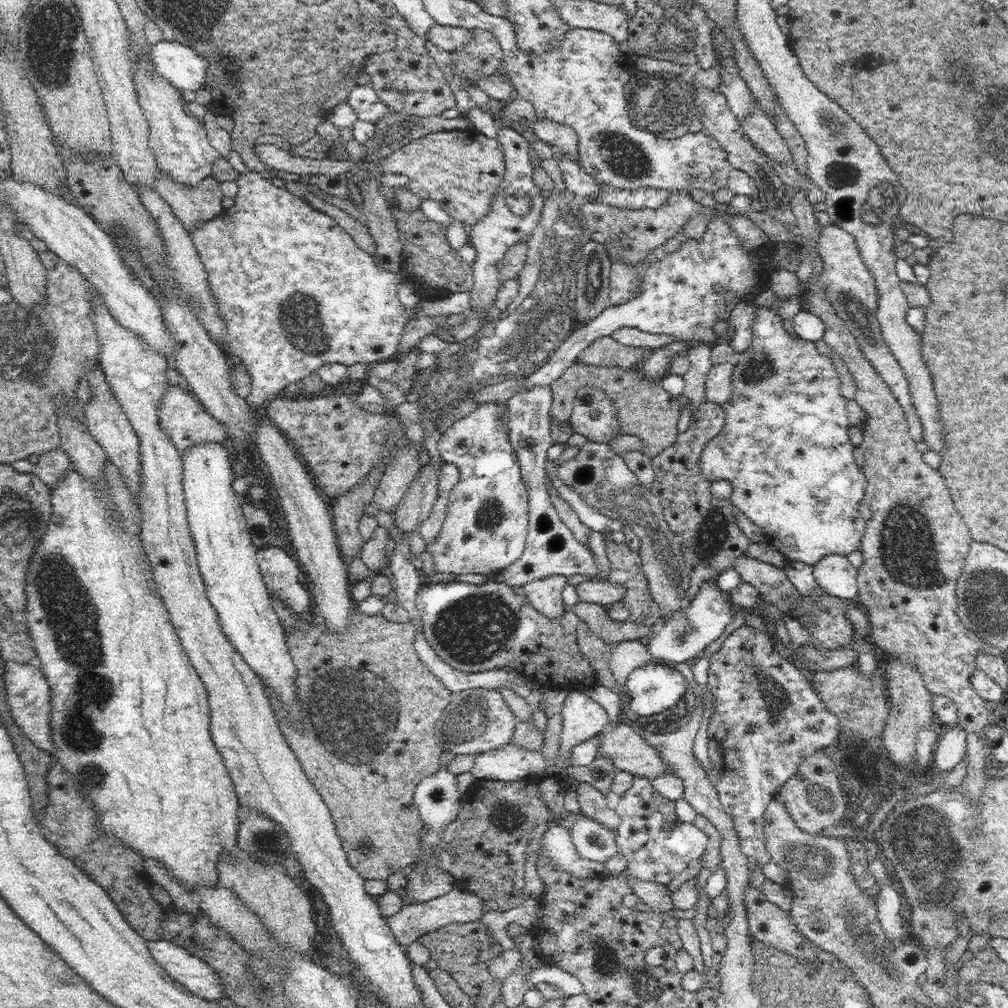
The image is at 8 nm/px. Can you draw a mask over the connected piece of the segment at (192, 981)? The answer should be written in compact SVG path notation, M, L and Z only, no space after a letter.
M162 939L148 942L152 957L169 976L180 982L189 992L208 1001L225 997L220 976L200 957L188 952L176 943Z

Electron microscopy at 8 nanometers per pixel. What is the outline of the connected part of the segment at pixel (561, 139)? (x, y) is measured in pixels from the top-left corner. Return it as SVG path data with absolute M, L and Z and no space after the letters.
M536 118L532 128L540 140L558 147L562 153L566 153L569 160L579 160L579 139L572 127Z

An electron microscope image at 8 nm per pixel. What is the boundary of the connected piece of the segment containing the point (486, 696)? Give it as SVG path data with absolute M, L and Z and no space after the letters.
M481 687L475 691L465 690L453 697L436 724L438 744L452 754L475 754L494 750L510 743L518 718L506 704L501 692Z

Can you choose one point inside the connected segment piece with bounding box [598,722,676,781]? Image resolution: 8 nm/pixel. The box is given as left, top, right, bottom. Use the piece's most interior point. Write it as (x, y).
(628, 750)

